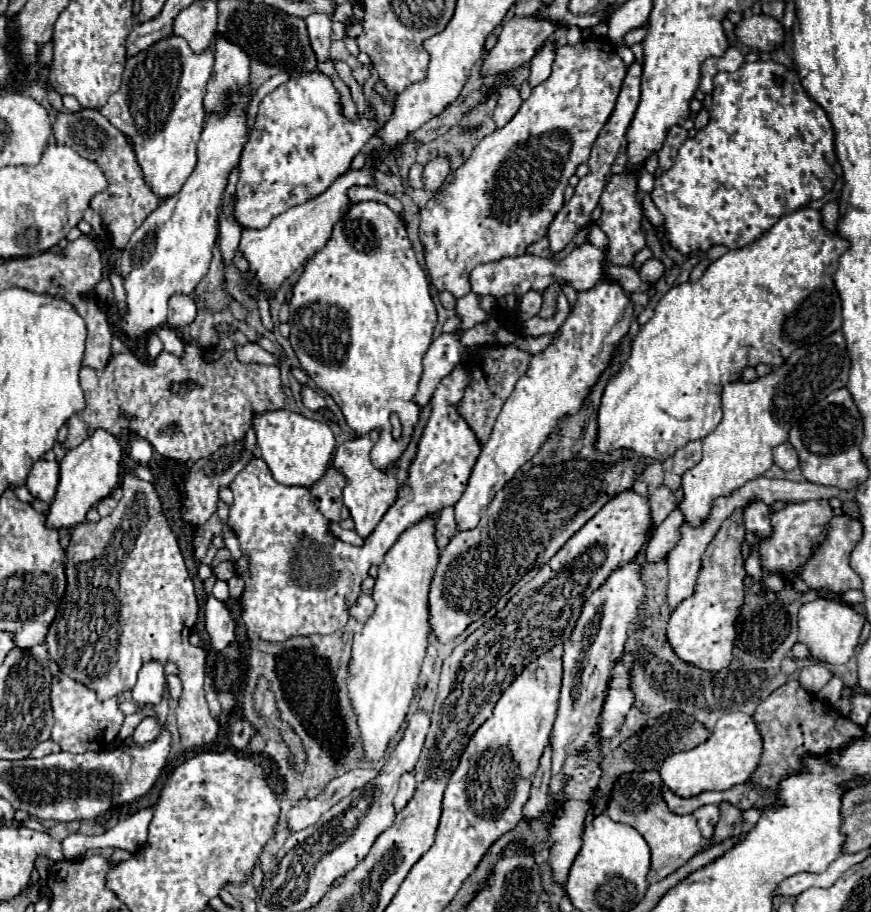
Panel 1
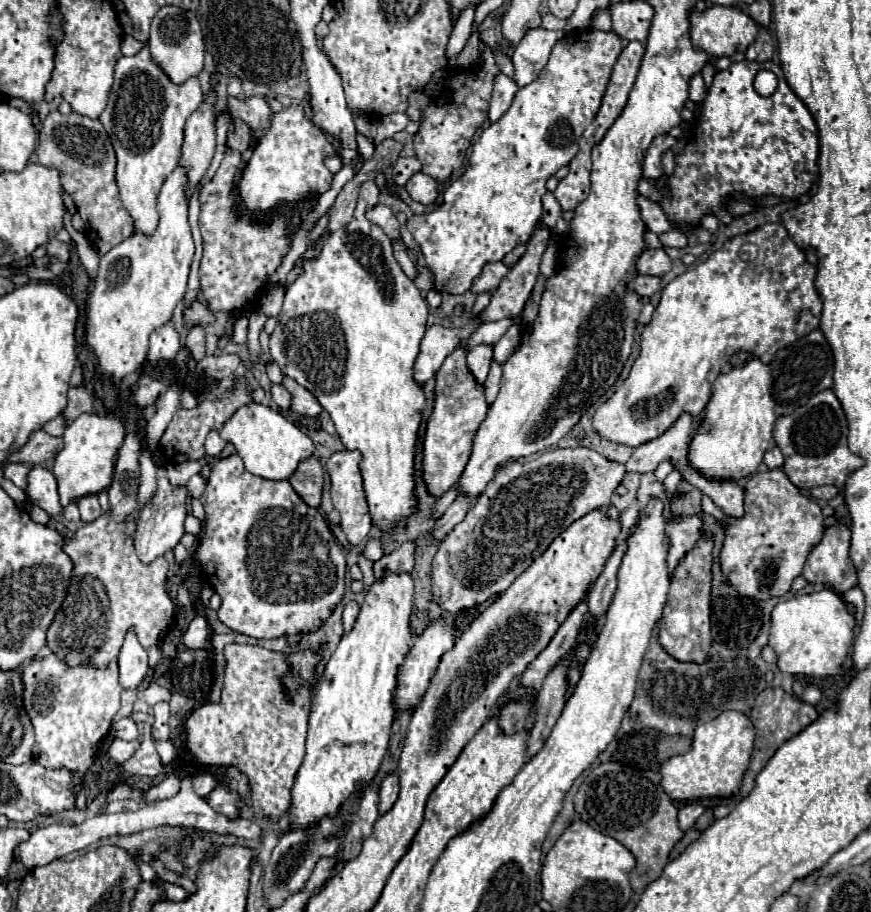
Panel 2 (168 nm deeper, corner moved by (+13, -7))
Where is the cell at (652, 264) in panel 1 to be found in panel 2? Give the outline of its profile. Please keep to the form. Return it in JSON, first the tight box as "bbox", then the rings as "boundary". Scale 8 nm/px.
{"bbox":[637,248,671,276],"boundary":[[[649,248],[645,250],[637,260],[639,274],[651,274],[651,276],[663,276],[671,270],[671,258],[663,248]]]}

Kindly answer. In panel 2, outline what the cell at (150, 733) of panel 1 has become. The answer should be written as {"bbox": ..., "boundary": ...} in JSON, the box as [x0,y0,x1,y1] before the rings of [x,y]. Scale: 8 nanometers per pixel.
{"bbox":[111,718,137,740],"boundary":[[[121,718],[121,720],[113,722],[111,734],[121,740],[135,740],[137,738],[137,724],[131,718]]]}

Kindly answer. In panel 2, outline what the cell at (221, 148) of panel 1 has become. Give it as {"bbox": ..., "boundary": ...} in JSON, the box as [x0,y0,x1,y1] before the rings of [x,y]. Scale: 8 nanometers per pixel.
{"bbox":[87,166,193,382],"boundary":[[[177,166],[165,180],[159,198],[159,226],[151,238],[133,234],[101,256],[95,288],[87,300],[87,346],[97,358],[97,374],[105,382],[121,382],[127,374],[139,370],[147,356],[149,336],[167,324],[175,306],[187,290],[189,266],[193,260],[193,238],[187,222],[185,170]]]}

